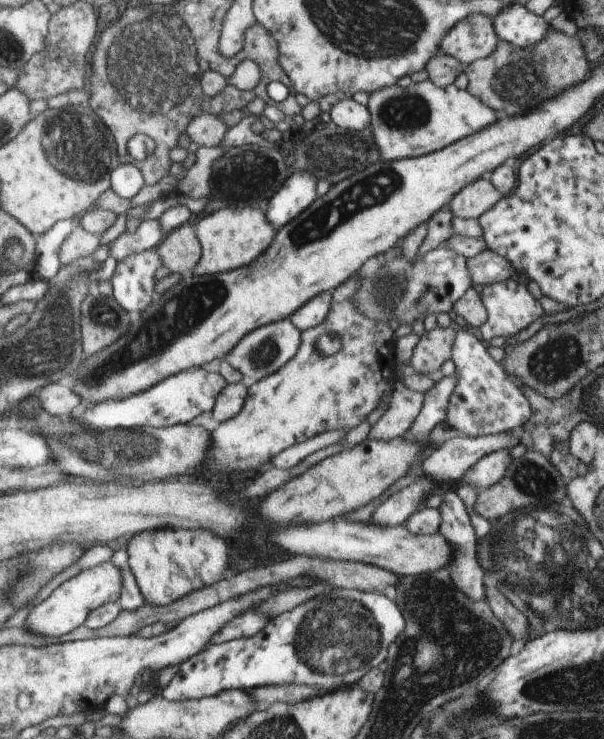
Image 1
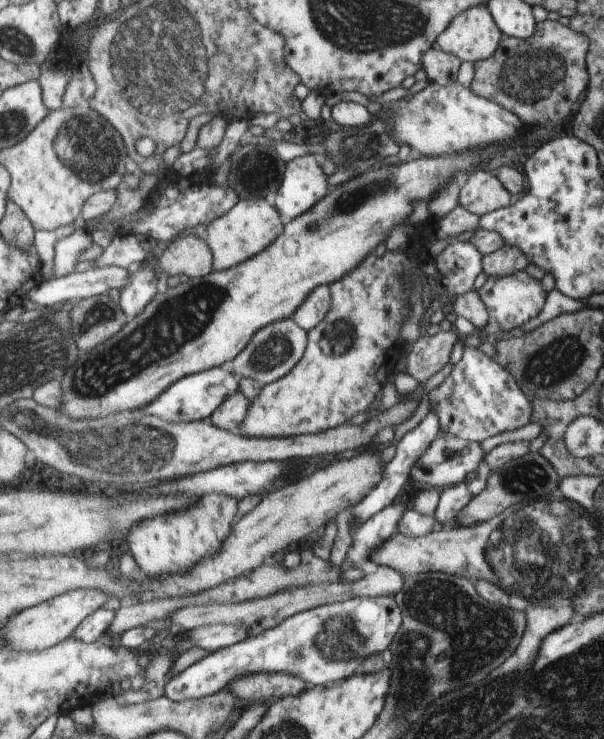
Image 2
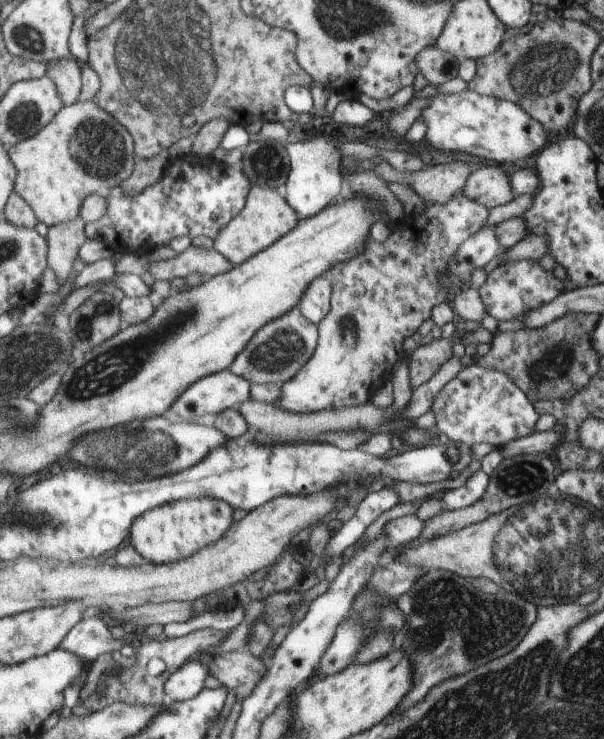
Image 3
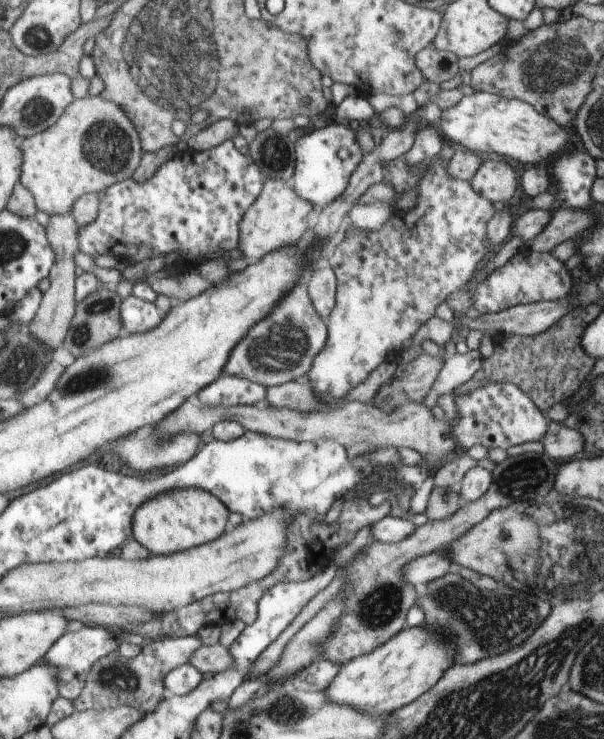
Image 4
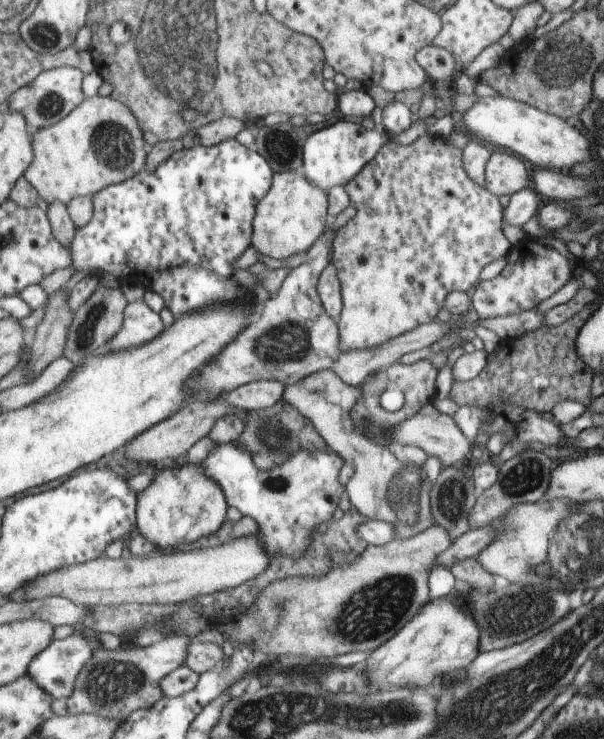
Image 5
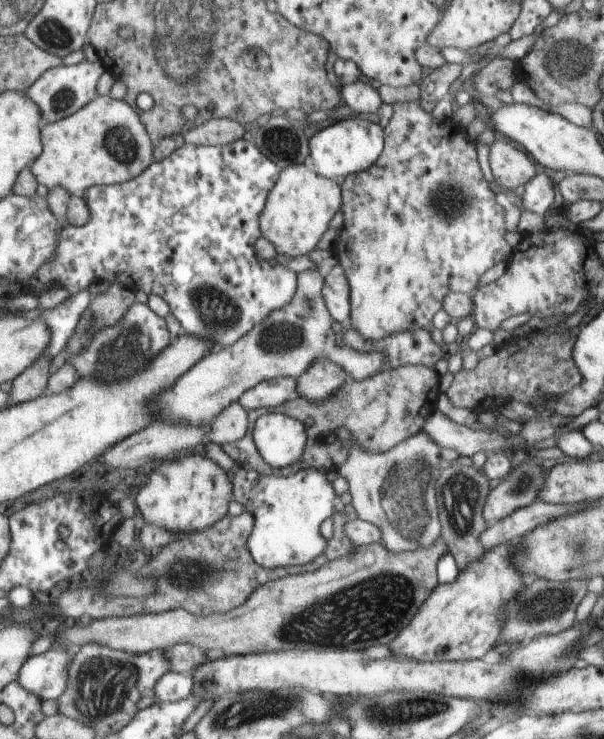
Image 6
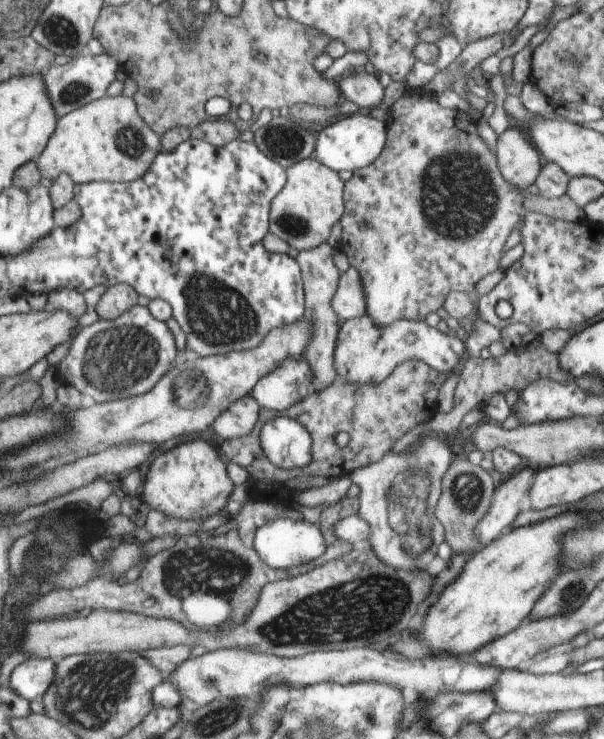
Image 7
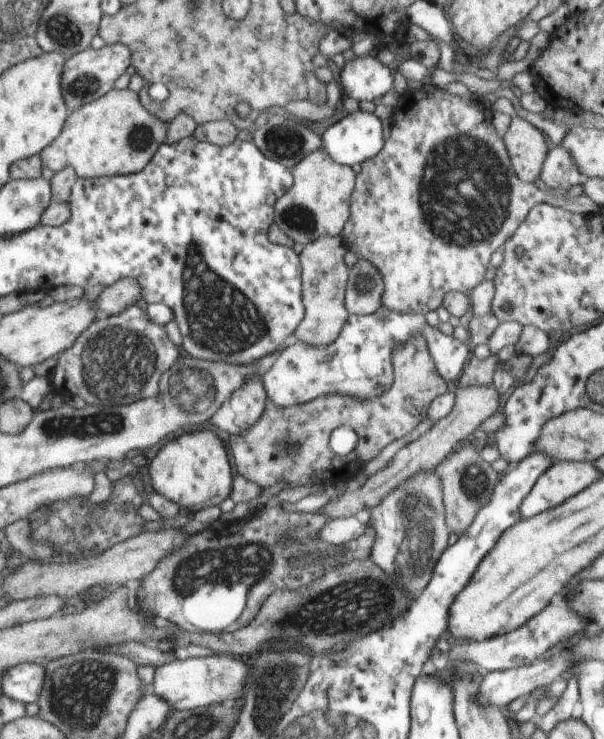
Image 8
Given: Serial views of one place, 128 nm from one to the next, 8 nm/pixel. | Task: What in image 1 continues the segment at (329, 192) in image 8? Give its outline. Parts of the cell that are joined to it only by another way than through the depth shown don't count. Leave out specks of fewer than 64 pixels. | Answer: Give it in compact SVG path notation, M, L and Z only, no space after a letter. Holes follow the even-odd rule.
M245 206L241 209L227 207L217 210L217 212L211 212L209 216L201 218L193 228L200 245L200 260L192 269L192 274L189 274L193 277L223 274L251 265L251 262L256 261L267 250L277 234L277 231L270 226L269 220L265 218L262 206L259 208Z

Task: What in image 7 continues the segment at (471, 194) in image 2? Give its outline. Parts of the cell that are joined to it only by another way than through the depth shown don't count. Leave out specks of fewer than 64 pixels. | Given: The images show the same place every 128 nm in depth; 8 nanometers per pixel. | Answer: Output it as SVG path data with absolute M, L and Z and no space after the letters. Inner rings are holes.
M511 124L498 135L495 154L503 178L520 189L530 190L535 176L539 174L539 154L531 142L523 138L519 126Z

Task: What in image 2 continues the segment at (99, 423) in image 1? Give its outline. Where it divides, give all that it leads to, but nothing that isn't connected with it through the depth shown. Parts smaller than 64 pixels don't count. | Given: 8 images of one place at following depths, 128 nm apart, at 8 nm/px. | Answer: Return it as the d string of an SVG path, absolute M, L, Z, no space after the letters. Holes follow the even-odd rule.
M226 366L213 367L209 370L191 373L181 381L174 382L169 389L163 390L159 398L155 398L150 405L143 406L141 412L149 416L159 416L161 420L169 423L201 420L210 416L227 396L233 396L237 394L237 391L239 391L239 378Z

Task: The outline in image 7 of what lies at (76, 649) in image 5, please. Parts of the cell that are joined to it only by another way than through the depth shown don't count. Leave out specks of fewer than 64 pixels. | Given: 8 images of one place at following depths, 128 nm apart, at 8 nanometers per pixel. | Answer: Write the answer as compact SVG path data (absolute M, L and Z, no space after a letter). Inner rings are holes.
M30 658L17 665L7 683L21 698L29 702L42 698L58 678L57 662L51 659Z

